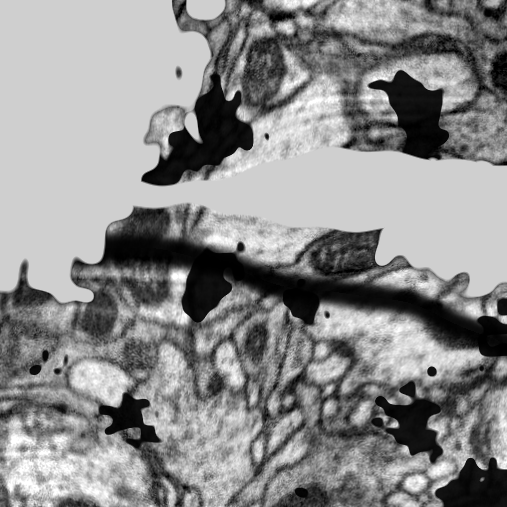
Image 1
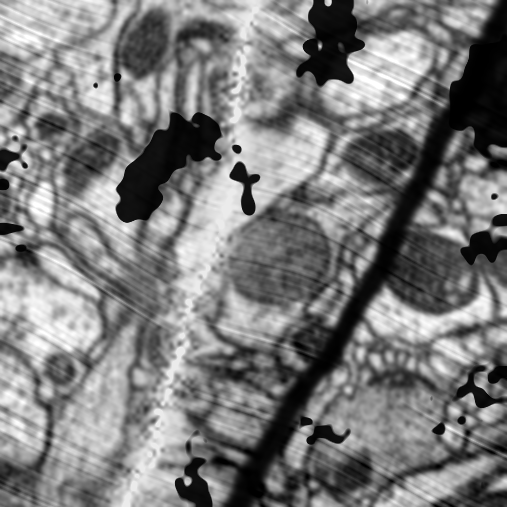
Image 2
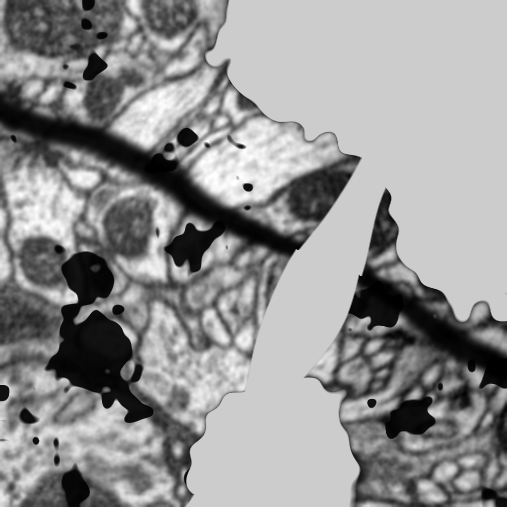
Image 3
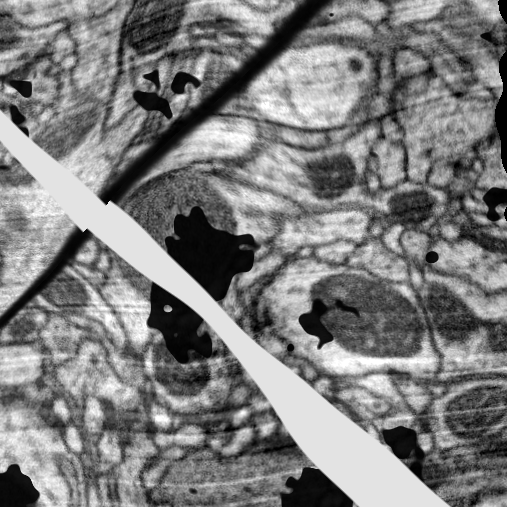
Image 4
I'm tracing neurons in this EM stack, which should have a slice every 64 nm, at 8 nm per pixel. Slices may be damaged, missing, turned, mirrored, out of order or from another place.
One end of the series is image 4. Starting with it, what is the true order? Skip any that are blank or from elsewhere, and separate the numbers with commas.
4, 2, 1, 3

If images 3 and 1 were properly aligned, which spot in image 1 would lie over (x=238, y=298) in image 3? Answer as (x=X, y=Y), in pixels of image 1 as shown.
(x=260, y=328)

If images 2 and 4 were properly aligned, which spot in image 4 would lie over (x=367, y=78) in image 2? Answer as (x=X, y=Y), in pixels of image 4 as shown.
(x=313, y=86)

